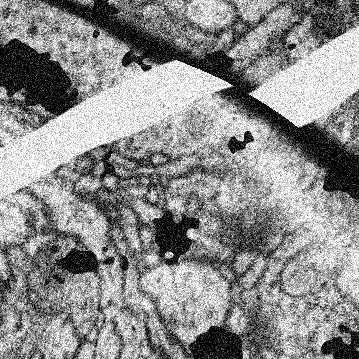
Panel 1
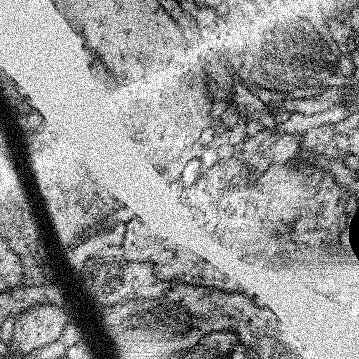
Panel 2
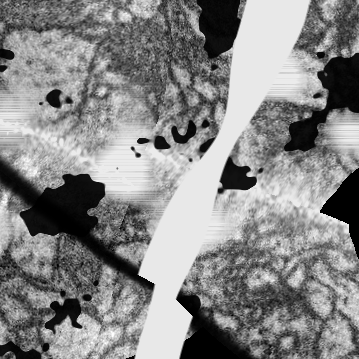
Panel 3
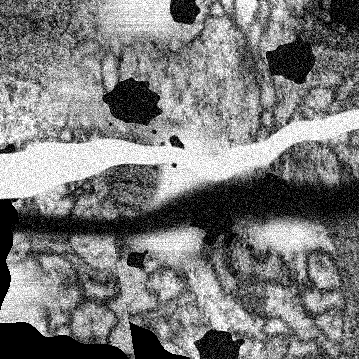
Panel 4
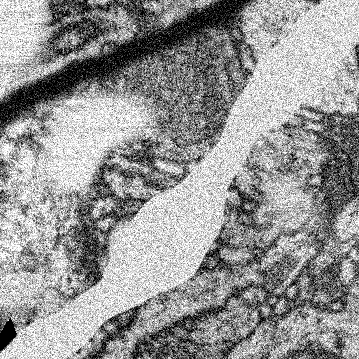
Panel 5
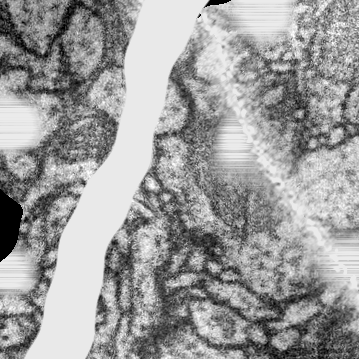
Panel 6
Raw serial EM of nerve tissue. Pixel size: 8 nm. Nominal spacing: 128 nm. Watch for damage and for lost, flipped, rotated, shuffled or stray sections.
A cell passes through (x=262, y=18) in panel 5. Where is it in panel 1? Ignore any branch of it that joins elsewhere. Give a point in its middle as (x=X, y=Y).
(x=193, y=301)

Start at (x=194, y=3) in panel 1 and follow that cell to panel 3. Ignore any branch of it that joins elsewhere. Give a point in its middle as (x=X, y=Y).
(x=127, y=302)

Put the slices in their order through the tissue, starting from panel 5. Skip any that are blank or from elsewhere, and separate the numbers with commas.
5, 3, 6, 4, 2, 1

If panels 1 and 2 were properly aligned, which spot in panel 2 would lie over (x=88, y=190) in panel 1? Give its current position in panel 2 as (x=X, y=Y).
(x=274, y=116)

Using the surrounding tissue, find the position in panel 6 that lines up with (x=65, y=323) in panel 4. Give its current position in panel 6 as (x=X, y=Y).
(x=29, y=61)

